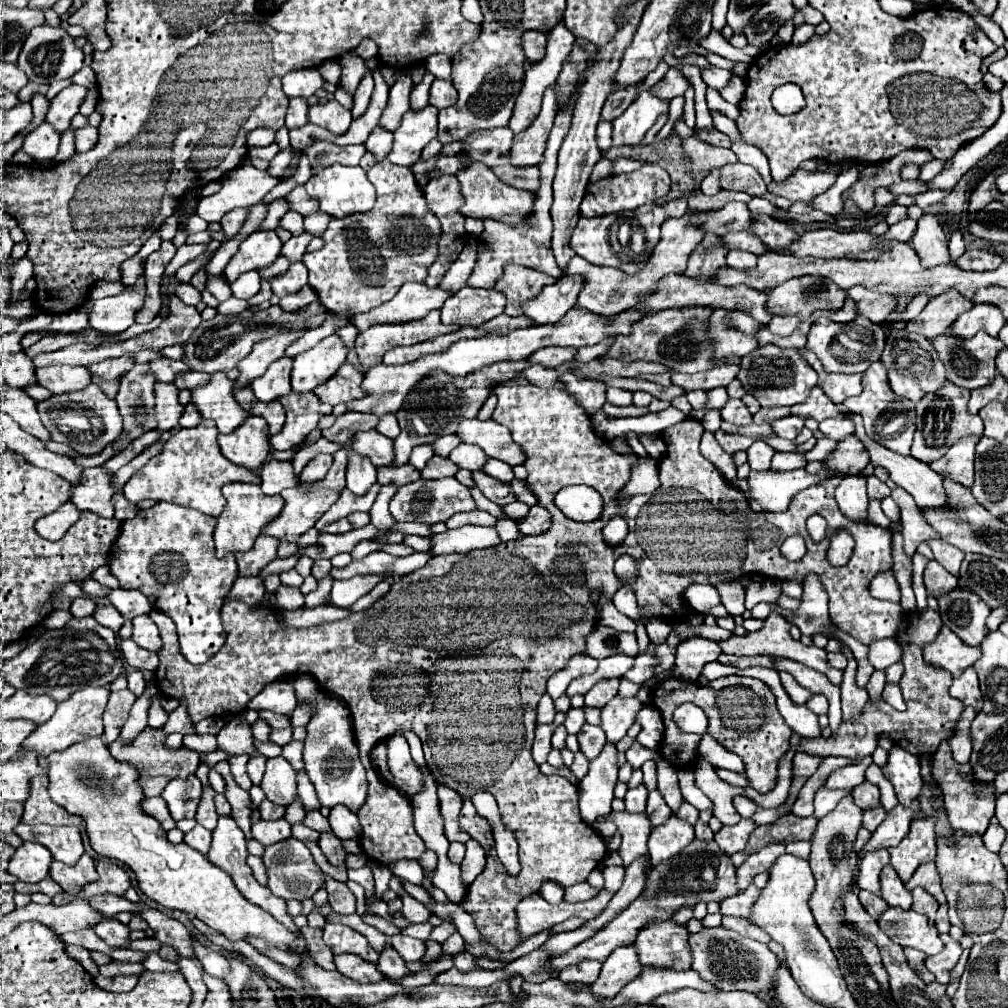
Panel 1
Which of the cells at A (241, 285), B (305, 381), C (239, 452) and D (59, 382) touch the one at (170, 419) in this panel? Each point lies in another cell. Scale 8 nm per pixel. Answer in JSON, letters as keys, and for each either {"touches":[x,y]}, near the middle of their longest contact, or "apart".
{"A":"apart","B":"apart","C":"apart","D":"apart"}

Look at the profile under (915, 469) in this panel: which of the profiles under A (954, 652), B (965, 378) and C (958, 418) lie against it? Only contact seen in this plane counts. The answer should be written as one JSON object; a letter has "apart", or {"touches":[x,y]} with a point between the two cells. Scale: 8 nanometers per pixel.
{"A":"apart","B":"apart","C":{"touches":[919,459]}}

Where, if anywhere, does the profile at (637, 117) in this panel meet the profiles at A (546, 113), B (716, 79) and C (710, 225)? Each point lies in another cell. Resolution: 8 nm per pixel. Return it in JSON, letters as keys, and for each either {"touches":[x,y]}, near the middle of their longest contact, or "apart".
{"A":"apart","B":"apart","C":"apart"}

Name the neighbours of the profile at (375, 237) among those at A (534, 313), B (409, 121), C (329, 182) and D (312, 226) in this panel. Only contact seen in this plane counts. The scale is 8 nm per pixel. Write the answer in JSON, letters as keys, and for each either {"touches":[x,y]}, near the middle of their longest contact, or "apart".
{"A":"apart","B":{"touches":[397,163]},"C":{"touches":[363,211]},"D":{"touches":[326,226]}}

